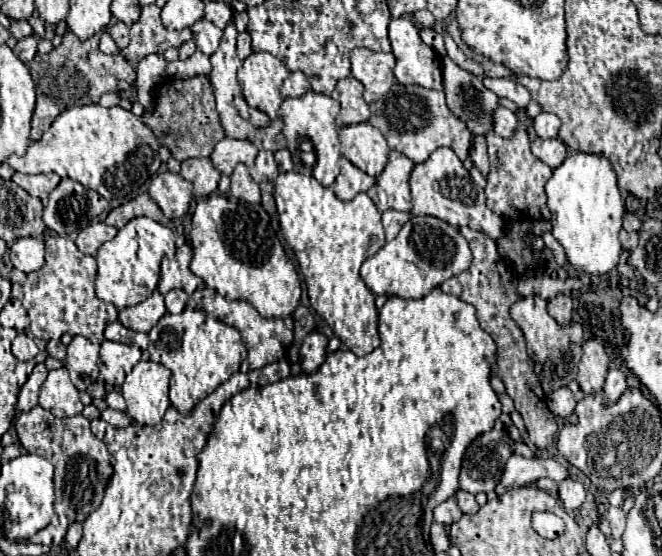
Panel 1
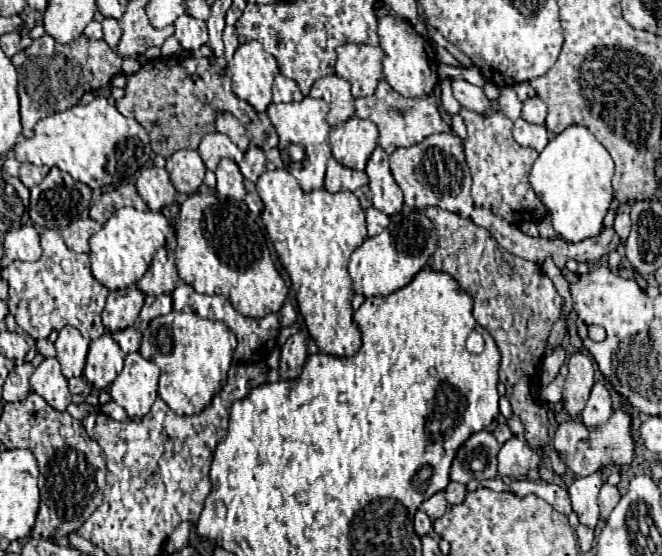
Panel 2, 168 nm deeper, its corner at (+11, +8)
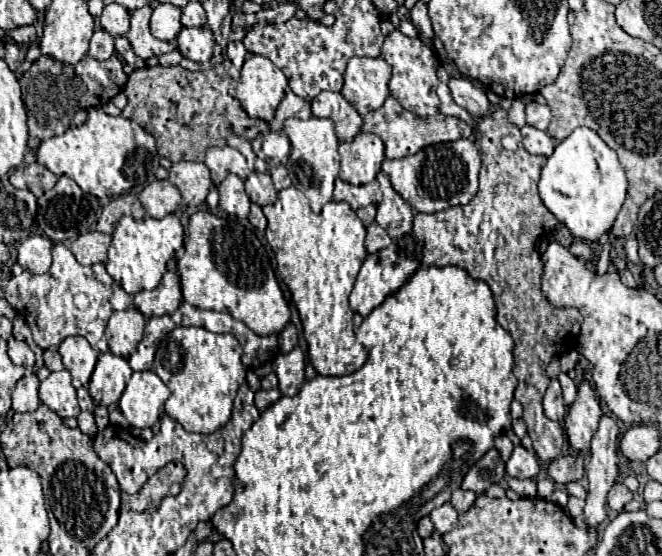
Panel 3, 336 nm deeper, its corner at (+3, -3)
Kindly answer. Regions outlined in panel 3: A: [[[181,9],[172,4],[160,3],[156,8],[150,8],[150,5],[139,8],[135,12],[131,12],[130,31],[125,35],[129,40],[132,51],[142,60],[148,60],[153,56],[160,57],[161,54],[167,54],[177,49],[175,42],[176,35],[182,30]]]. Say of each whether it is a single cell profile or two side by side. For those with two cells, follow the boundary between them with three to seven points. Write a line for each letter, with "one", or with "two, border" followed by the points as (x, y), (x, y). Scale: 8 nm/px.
A: two, border (153, 9), (148, 23), (149, 31), (159, 39), (174, 41)

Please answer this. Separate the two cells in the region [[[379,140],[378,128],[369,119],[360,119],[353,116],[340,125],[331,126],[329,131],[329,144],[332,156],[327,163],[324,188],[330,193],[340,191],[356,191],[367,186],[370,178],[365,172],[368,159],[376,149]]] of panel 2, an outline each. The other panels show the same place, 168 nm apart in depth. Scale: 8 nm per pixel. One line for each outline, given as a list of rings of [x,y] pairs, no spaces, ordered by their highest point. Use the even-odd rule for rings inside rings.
[[[353,116],[340,125],[331,126],[329,144],[332,156],[344,167],[365,170],[379,140],[378,128],[369,119]]]
[[[330,156],[327,163],[324,188],[330,193],[340,191],[356,191],[356,189],[367,186],[370,178],[365,170],[357,171],[344,167],[334,156]]]

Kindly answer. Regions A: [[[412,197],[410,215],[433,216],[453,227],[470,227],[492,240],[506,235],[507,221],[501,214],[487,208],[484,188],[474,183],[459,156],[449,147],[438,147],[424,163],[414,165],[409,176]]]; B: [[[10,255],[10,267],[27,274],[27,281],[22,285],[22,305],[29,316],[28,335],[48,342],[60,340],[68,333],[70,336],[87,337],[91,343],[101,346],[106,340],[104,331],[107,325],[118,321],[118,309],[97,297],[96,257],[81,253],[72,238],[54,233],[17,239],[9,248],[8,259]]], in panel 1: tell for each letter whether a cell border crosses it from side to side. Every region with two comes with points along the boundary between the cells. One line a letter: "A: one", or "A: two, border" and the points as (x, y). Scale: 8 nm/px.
A: one
B: two, border (44, 237), (44, 265), (27, 274)

